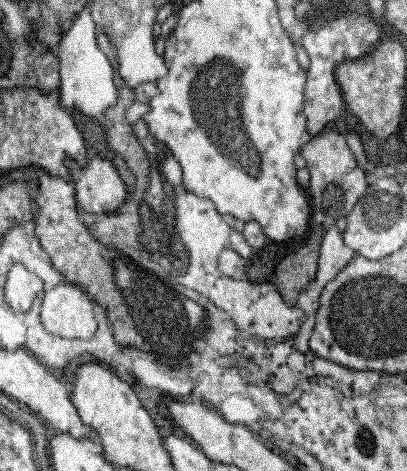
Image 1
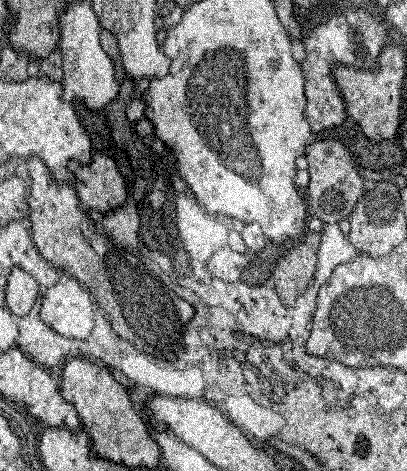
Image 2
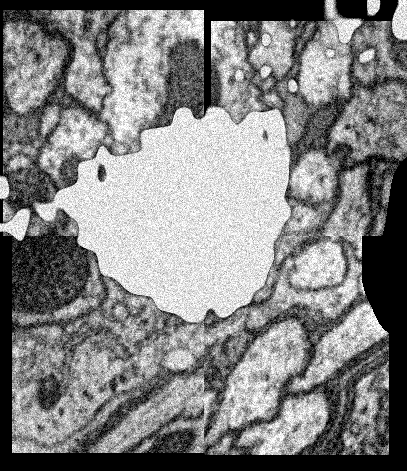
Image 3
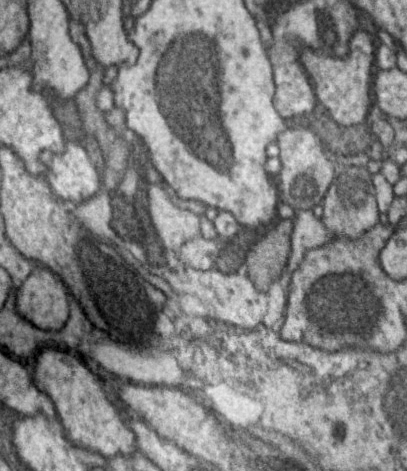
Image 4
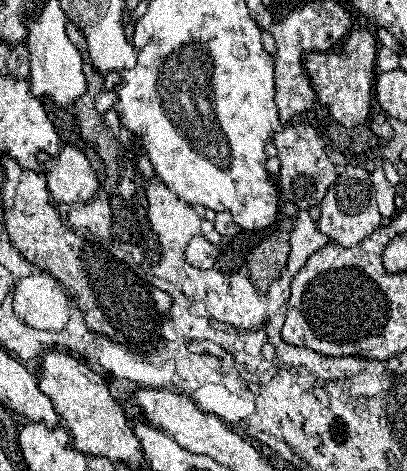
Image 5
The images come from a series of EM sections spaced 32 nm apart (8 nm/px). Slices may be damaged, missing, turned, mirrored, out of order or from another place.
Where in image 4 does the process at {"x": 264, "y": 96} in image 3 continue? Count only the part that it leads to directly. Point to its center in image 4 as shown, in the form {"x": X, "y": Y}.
{"x": 107, "y": 104}

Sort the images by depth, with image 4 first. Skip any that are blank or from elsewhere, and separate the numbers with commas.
4, 2, 5, 1, 3

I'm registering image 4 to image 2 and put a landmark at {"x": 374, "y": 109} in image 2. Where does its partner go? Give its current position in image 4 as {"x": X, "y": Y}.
{"x": 343, "y": 94}

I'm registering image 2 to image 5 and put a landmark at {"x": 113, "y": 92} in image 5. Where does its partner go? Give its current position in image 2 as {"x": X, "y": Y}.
{"x": 144, "y": 102}

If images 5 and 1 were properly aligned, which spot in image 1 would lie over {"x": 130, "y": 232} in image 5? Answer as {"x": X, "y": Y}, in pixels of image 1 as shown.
{"x": 159, "y": 241}

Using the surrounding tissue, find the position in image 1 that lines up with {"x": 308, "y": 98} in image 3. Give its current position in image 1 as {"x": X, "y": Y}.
{"x": 102, "y": 110}

